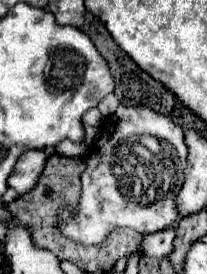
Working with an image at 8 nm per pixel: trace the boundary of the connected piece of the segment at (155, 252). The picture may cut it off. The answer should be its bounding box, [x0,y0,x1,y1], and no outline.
[140,228,174,258]

